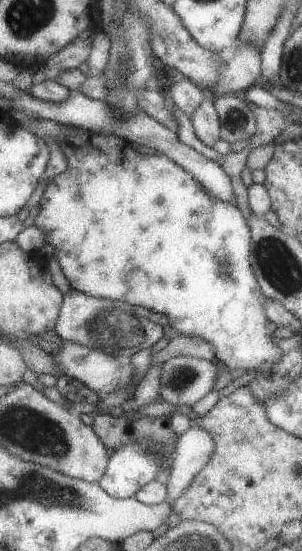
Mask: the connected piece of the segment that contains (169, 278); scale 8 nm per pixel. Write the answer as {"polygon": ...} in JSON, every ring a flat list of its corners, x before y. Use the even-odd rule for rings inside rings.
{"polygon":[[73,128,63,132,60,136,55,136,54,139,59,143,59,147,67,159,67,170,54,176,45,187,40,201,40,212,37,213,34,221,35,225,45,234,47,243,53,245,59,267,69,280,72,289,94,298,117,300,130,306,141,305,151,312,163,313,179,335,199,337,199,339,208,341,214,349,215,360,227,368,261,373,269,371,271,366,275,366,284,353,272,340,272,333,267,328,269,327,268,319,264,312,266,297,253,273,250,260,250,229,241,210,235,204,215,199,197,179,171,158,163,154,147,155,147,153,135,152,137,147,120,136,92,132,85,128]]}

